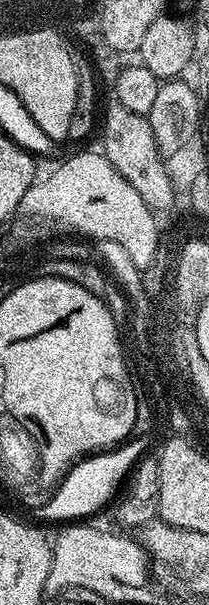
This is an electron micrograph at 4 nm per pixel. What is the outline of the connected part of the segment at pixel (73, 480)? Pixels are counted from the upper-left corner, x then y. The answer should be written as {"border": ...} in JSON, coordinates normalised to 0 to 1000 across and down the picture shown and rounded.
{"border":[[[627,724],[541,742],[493,744],[483,749],[435,750],[388,762],[359,764],[335,777],[297,787],[273,805],[258,807],[239,825],[201,838],[201,851],[220,858],[316,858],[297,861],[392,861],[407,851],[450,851],[526,823],[550,823],[545,810],[589,803],[636,770],[689,750],[684,727]]]}

